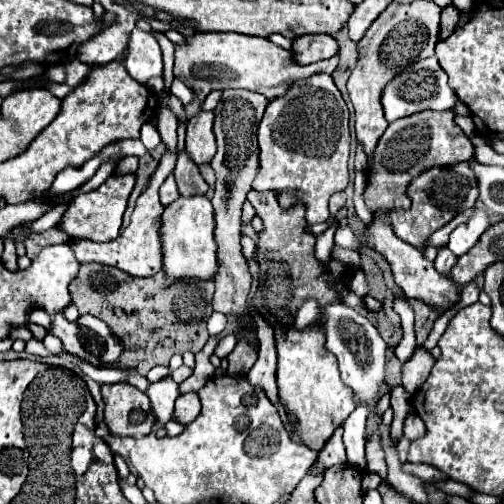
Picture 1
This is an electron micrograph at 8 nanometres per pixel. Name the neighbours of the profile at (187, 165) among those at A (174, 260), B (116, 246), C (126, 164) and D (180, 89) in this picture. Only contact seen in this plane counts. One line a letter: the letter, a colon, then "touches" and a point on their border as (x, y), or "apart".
A: touches (192, 194)
B: touches (175, 163)
C: apart
D: apart

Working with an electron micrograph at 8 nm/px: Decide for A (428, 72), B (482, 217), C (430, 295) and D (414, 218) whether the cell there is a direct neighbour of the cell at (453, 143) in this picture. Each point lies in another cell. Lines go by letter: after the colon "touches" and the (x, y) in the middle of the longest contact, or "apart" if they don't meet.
A: touches (420, 111)
B: apart
C: touches (381, 211)
D: touches (419, 175)

